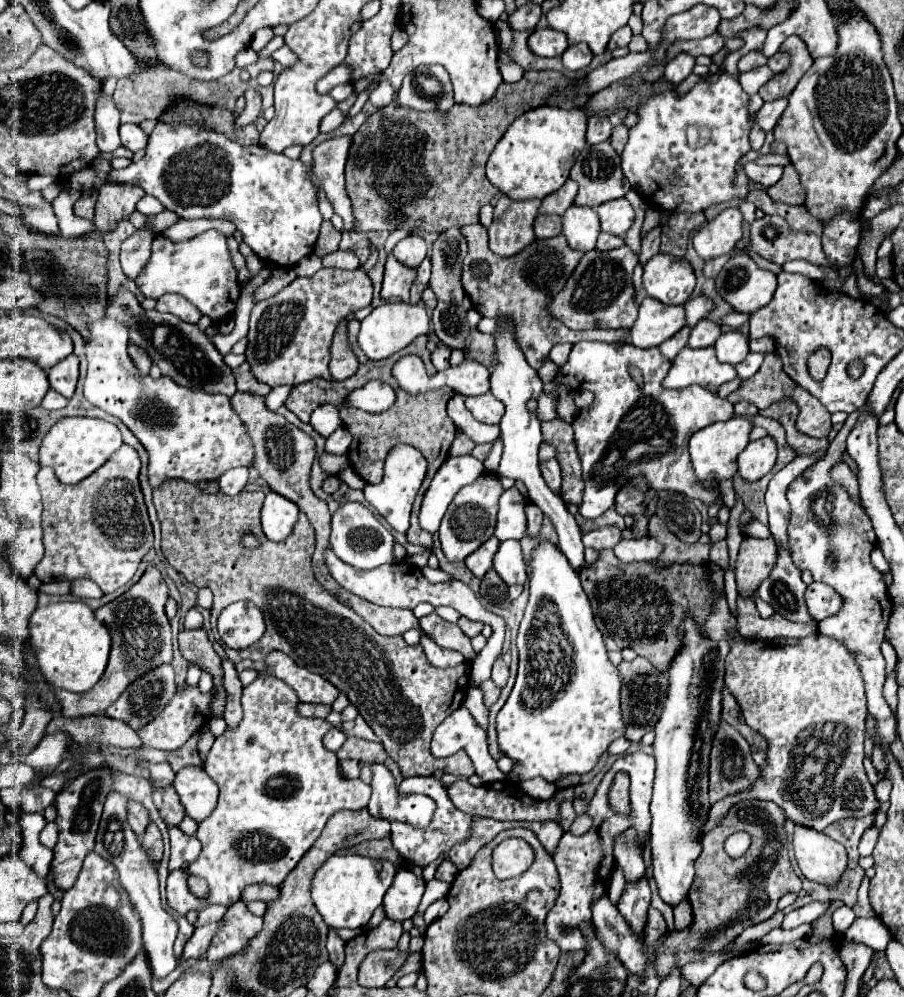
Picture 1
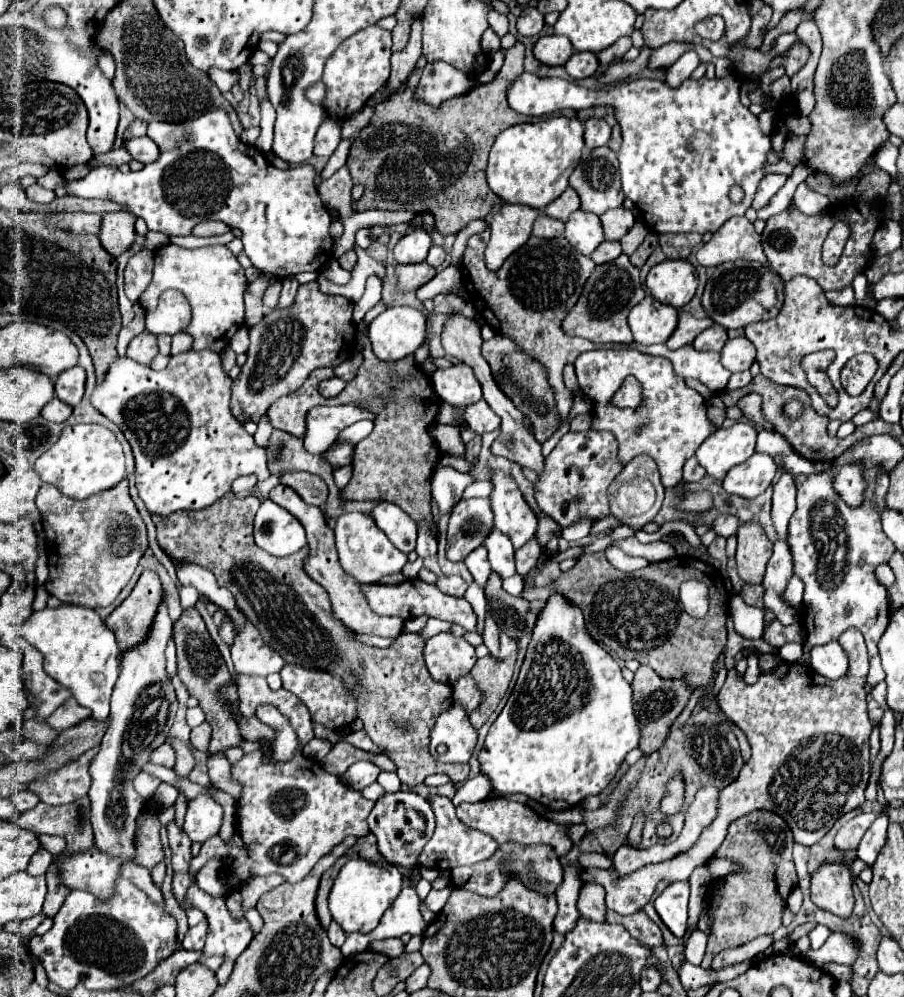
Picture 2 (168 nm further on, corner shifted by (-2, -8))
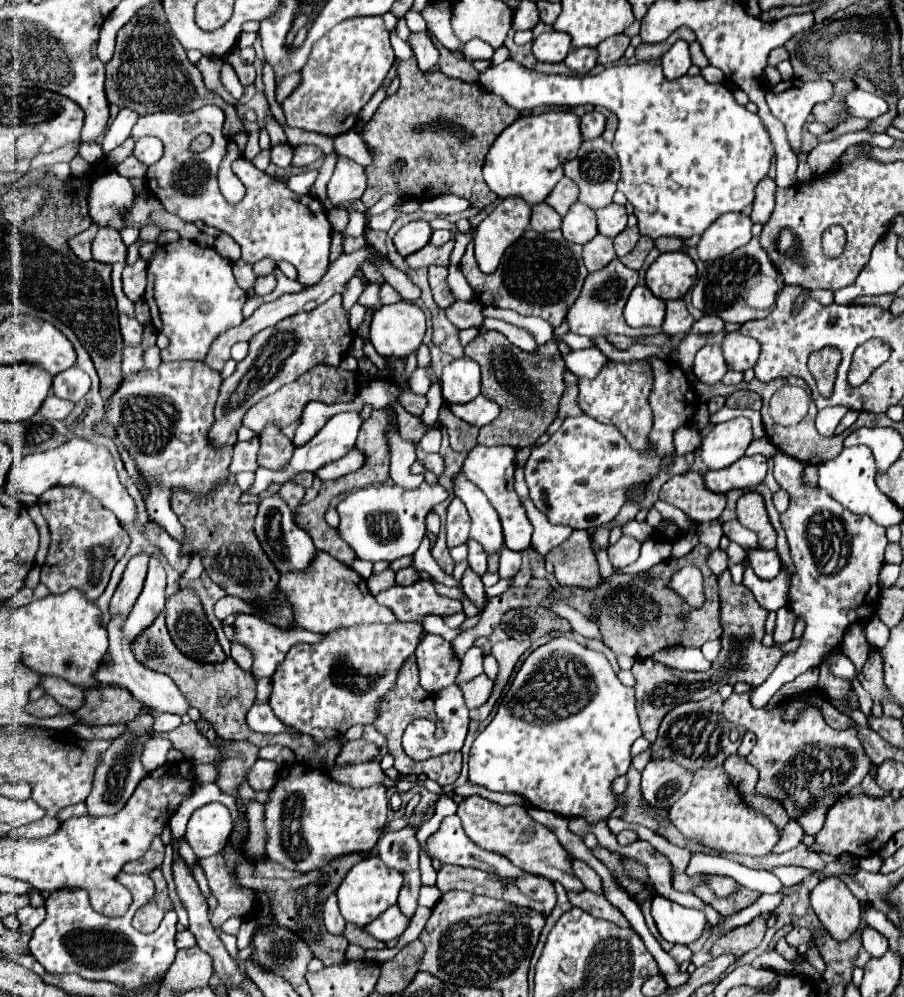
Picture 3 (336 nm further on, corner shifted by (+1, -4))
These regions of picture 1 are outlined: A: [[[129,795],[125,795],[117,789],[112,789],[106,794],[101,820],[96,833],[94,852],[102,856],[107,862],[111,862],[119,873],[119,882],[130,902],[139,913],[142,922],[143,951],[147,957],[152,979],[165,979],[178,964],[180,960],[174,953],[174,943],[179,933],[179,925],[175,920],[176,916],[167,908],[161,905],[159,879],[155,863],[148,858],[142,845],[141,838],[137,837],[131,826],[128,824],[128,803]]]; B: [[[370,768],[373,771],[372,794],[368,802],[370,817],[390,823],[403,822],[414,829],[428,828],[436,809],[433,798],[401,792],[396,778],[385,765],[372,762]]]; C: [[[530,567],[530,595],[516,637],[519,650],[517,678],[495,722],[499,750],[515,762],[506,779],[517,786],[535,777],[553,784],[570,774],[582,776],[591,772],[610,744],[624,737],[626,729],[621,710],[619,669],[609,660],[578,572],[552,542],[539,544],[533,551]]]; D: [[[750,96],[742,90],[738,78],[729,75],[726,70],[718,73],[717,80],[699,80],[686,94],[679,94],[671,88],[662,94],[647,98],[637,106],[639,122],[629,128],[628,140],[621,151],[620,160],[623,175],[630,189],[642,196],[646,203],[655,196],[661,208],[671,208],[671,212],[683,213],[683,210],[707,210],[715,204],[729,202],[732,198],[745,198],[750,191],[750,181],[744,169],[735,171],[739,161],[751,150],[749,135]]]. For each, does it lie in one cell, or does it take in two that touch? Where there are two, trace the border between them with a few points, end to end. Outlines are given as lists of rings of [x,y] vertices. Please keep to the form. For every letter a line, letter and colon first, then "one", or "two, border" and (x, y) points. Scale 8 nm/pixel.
A: one
B: one
C: one
D: one

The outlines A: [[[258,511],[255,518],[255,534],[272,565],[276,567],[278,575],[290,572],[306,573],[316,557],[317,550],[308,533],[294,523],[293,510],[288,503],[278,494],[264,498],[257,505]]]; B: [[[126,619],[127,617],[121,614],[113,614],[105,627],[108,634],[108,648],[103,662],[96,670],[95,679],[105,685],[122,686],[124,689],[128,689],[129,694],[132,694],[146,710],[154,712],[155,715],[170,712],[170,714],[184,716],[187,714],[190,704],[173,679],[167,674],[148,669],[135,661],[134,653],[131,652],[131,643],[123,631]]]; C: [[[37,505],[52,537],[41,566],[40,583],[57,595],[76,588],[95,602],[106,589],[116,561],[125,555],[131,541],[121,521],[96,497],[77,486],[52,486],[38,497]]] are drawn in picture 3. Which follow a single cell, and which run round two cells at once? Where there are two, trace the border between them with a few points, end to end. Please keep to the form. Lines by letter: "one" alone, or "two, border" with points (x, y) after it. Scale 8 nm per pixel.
A: one
B: one
C: one

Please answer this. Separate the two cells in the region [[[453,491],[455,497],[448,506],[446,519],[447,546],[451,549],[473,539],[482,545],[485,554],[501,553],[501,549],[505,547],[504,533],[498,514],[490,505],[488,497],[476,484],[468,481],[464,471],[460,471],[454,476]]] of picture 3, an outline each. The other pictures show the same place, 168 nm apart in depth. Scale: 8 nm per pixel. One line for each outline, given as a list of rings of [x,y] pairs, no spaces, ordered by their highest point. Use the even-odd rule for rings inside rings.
[[[464,471],[458,472],[453,480],[453,494],[460,498],[468,510],[471,519],[469,539],[476,540],[485,550],[485,554],[501,553],[504,545],[504,533],[496,510],[482,490],[468,481]]]
[[[453,497],[448,506],[446,519],[447,546],[461,546],[469,541],[471,519],[464,502]]]

